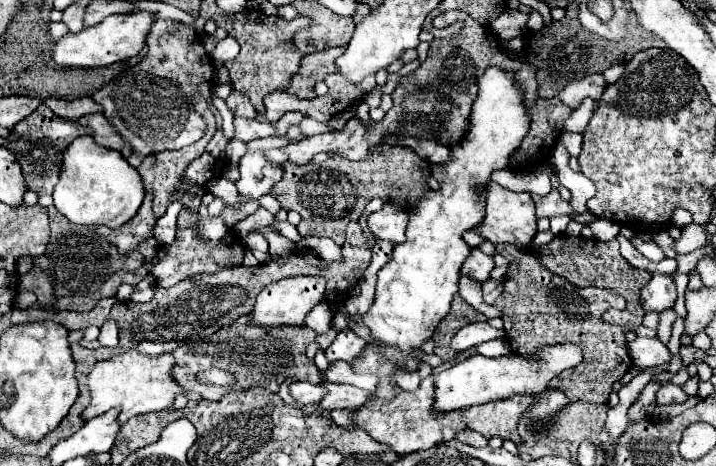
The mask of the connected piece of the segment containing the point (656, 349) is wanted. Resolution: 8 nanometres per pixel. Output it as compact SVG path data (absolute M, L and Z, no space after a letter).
M637 337L633 341L627 343L627 353L633 359L633 365L645 369L645 367L653 367L653 365L661 365L667 363L671 359L669 349L655 337Z

